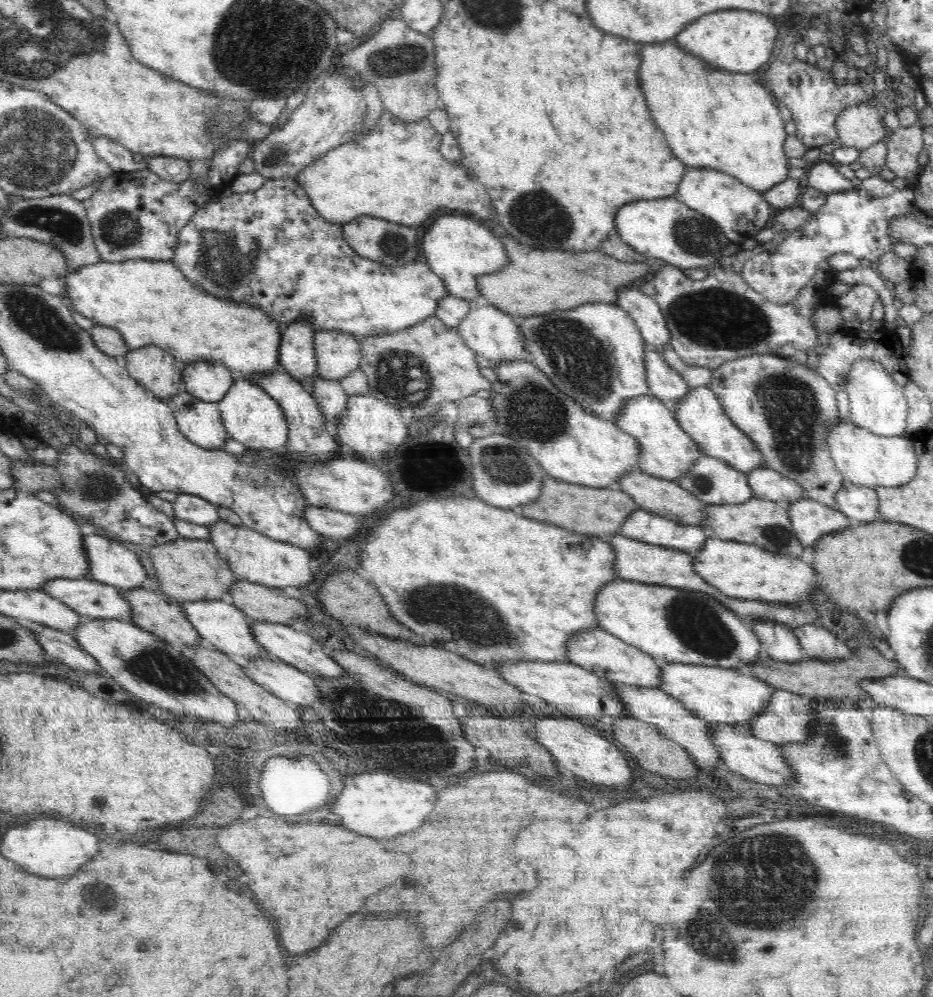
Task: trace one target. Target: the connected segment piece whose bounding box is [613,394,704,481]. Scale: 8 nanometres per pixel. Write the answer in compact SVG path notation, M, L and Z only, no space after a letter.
M654 396L631 398L613 421L620 430L630 433L640 443L638 470L664 480L676 481L688 468L703 456L696 441L676 420L674 409L669 403Z

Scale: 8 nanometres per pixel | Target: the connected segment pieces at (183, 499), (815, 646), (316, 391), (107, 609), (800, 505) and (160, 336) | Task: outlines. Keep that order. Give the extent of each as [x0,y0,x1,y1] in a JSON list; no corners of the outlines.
[[172,493,219,525],[792,624,840,662],[307,377,349,422],[40,576,132,620],[786,498,855,549],[65,260,283,380]]

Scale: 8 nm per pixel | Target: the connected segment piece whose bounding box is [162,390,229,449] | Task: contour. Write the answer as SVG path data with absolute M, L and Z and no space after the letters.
M185 390L162 401L170 405L178 430L190 442L205 449L218 449L229 438L217 402L204 402Z

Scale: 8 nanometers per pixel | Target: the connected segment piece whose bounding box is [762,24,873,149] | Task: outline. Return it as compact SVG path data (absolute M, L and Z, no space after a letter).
M782 24L782 32L780 32L780 53L774 62L768 62L766 71L764 72L763 86L770 90L771 95L777 101L779 105L785 106L792 112L792 120L796 125L796 138L802 141L804 145L811 148L820 148L823 145L827 145L836 141L838 132L836 129L836 118L840 115L848 106L871 103L873 101L873 94L862 89L858 84L842 84L838 86L836 84L833 75L829 72L825 72L818 66L812 66L812 64L806 63L806 61L796 60L794 46L800 38L796 35L796 28L792 28L790 24Z

